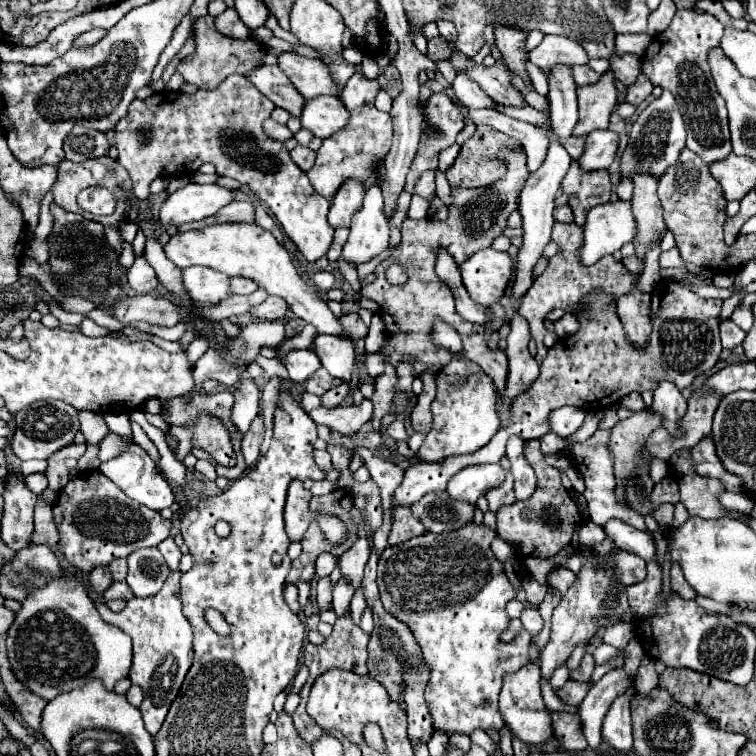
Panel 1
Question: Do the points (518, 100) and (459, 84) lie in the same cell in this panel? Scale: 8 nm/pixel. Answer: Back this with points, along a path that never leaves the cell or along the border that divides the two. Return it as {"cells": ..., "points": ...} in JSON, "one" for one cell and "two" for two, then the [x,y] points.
{"cells":"two","points":[[458,72],[469,74],[494,101],[497,101],[497,104]]}

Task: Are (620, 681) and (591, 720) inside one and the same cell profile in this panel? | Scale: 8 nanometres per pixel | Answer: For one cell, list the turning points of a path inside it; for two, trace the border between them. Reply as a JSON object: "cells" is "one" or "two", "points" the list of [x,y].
{"cells":"one","points":[[602,698]]}

